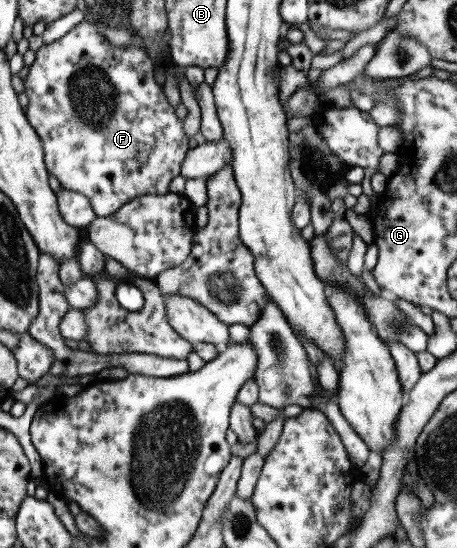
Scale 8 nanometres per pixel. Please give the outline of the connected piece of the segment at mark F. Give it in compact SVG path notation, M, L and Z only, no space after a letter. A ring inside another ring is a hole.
M84 20L77 23L70 31L52 43L42 44L35 52L34 61L28 67L28 73L23 79L24 93L28 97L29 105L25 116L32 129L38 134L43 151L43 160L48 175L52 174L60 187L84 194L98 217L104 217L118 211L122 204L128 203L134 197L142 195L162 195L168 193L168 183L179 175L181 161L188 151L188 139L182 130L182 122L176 117L174 107L168 104L162 87L152 78L154 77L154 63L145 50L132 44L126 46L112 46L96 26Z

